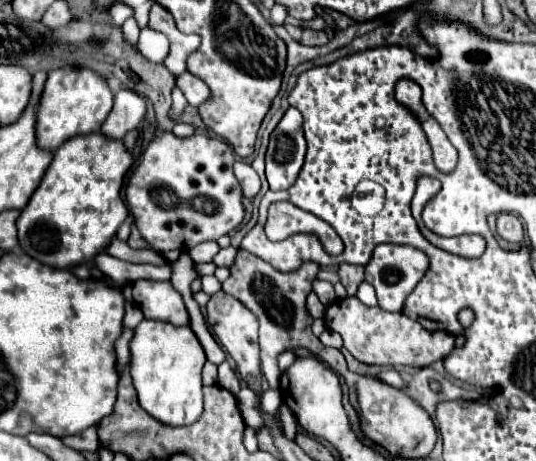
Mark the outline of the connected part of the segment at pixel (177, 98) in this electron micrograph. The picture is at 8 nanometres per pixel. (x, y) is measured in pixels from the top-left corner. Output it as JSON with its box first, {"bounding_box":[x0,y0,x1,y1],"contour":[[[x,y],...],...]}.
{"bounding_box":[170,88,186,120],"contour":[[[174,88],[174,92],[172,92],[172,110],[170,110],[170,118],[172,120],[176,120],[182,112],[184,112],[184,108],[186,108],[186,98],[184,98],[184,94],[178,90],[178,88]]]}

